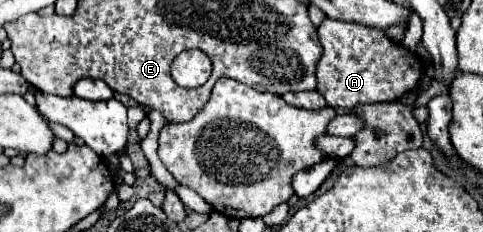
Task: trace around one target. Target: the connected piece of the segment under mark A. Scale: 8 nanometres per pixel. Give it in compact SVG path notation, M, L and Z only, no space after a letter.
M325 18L321 22L321 26L317 28L317 32L319 32L319 42L323 46L323 54L321 54L321 60L317 62L317 72L315 72L317 74L317 92L327 100L329 106L351 110L357 104L395 102L395 100L401 100L405 94L419 88L423 72L425 72L423 60L417 54L413 54L411 50L397 44L395 40L391 40L385 30L375 28L375 26Z

